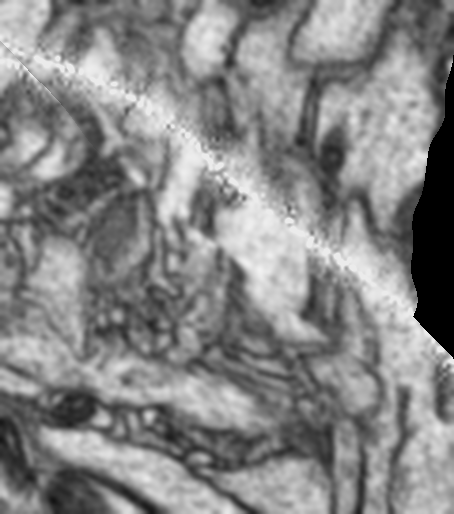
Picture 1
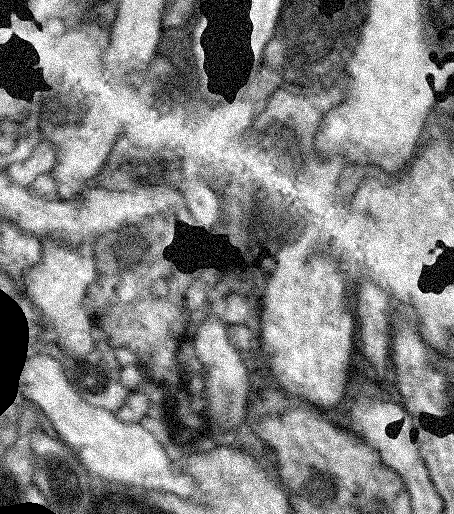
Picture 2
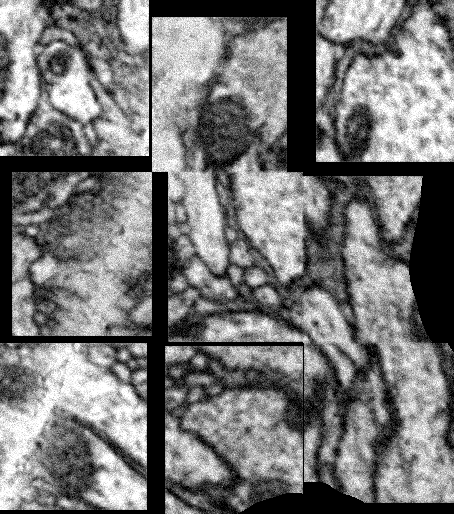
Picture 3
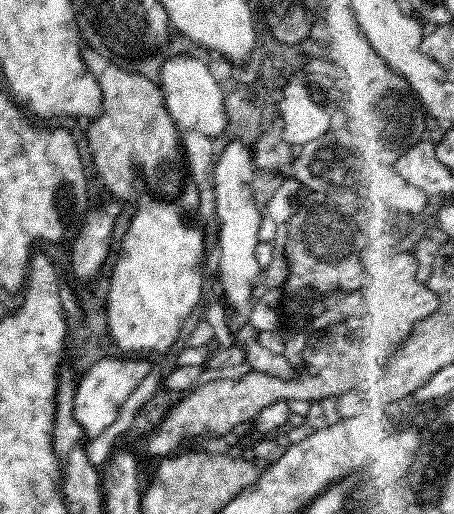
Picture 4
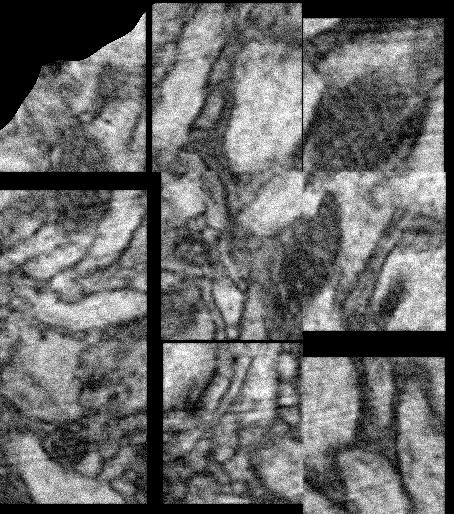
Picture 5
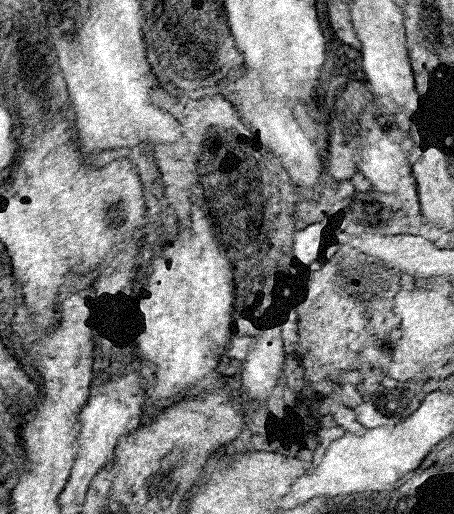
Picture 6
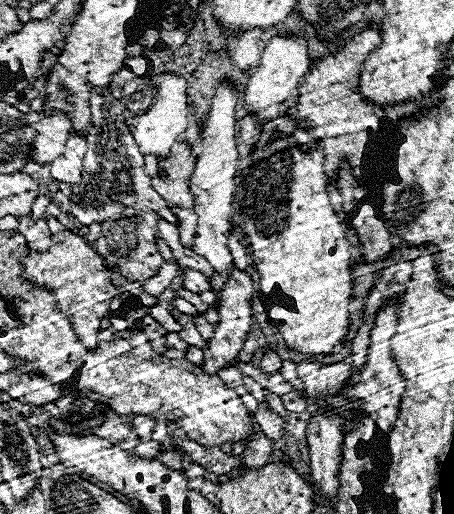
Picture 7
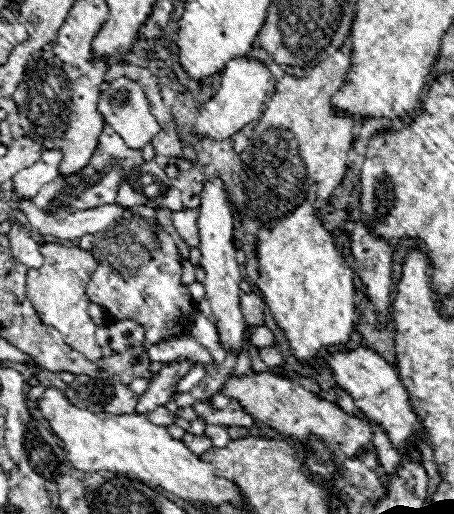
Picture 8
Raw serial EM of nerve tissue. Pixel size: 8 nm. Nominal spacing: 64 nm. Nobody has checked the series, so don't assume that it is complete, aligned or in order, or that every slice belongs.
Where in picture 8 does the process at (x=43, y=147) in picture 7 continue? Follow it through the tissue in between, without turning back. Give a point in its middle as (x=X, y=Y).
(x=24, y=153)

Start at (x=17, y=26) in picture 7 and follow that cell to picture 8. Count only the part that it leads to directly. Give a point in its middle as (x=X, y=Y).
(x=2, y=38)

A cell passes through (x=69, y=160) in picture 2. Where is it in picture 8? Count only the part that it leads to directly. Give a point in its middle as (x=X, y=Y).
(x=58, y=101)

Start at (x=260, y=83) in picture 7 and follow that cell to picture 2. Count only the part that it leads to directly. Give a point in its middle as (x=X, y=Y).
(x=225, y=123)

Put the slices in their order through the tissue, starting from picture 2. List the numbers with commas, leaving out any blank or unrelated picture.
2, 6, 5, 8, 3, 4, 1, 7

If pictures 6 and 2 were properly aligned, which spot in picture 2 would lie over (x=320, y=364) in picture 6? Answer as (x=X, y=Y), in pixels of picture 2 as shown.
(x=157, y=345)

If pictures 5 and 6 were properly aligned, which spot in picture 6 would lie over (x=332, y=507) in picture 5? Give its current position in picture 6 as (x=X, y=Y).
(x=152, y=421)

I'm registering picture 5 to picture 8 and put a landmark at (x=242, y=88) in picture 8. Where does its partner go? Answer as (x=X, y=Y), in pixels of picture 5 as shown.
(x=293, y=180)

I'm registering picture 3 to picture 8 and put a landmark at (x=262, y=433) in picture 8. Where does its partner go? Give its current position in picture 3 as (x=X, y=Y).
(x=242, y=386)

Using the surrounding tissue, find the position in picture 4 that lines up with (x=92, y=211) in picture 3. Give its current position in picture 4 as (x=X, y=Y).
(x=317, y=220)

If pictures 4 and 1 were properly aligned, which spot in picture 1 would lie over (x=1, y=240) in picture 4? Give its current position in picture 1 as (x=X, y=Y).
(x=391, y=192)

